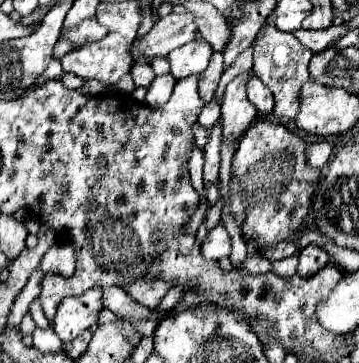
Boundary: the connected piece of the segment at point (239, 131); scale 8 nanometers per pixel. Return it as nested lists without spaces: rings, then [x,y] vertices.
[[[247,74],[237,76],[233,82],[229,82],[223,102],[221,102],[221,142],[235,146],[239,138],[245,134],[245,130],[255,122],[257,110],[247,100],[245,92]]]

